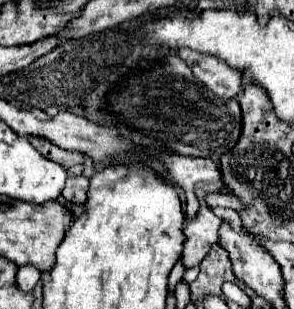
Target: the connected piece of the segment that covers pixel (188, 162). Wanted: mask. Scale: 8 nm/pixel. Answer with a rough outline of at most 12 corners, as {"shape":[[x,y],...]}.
{"shape":[[163,157],[171,177],[186,194],[188,222],[200,204],[195,183],[215,183],[221,193],[219,165],[199,157]]}

